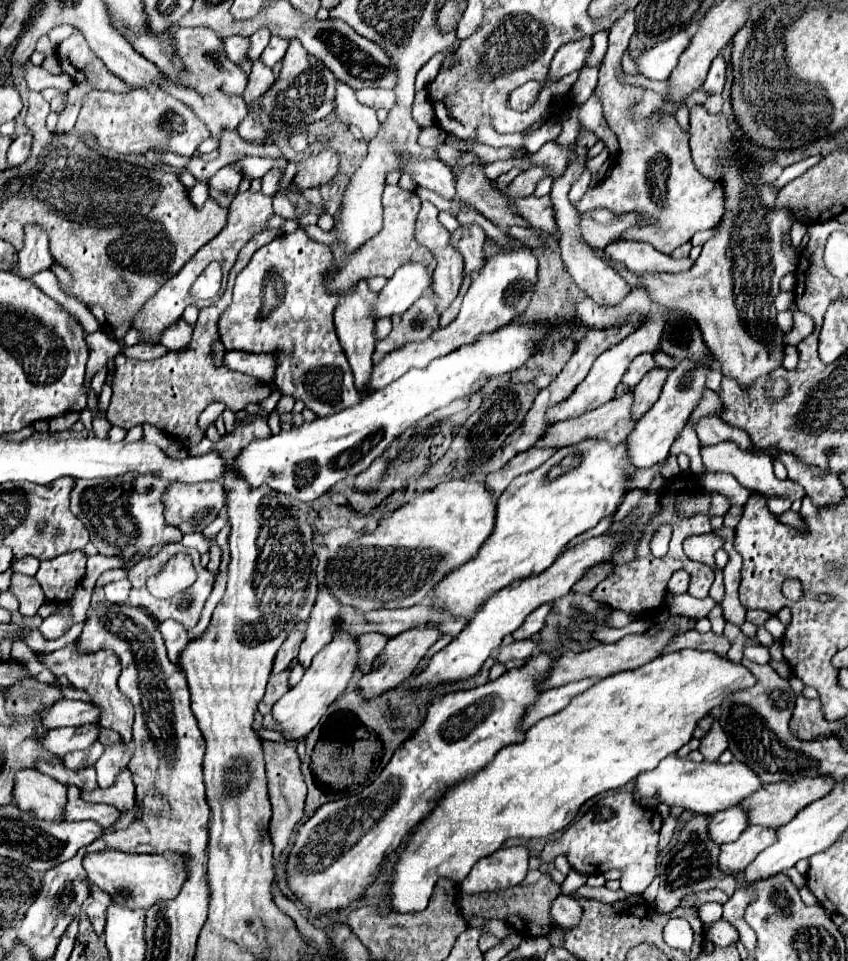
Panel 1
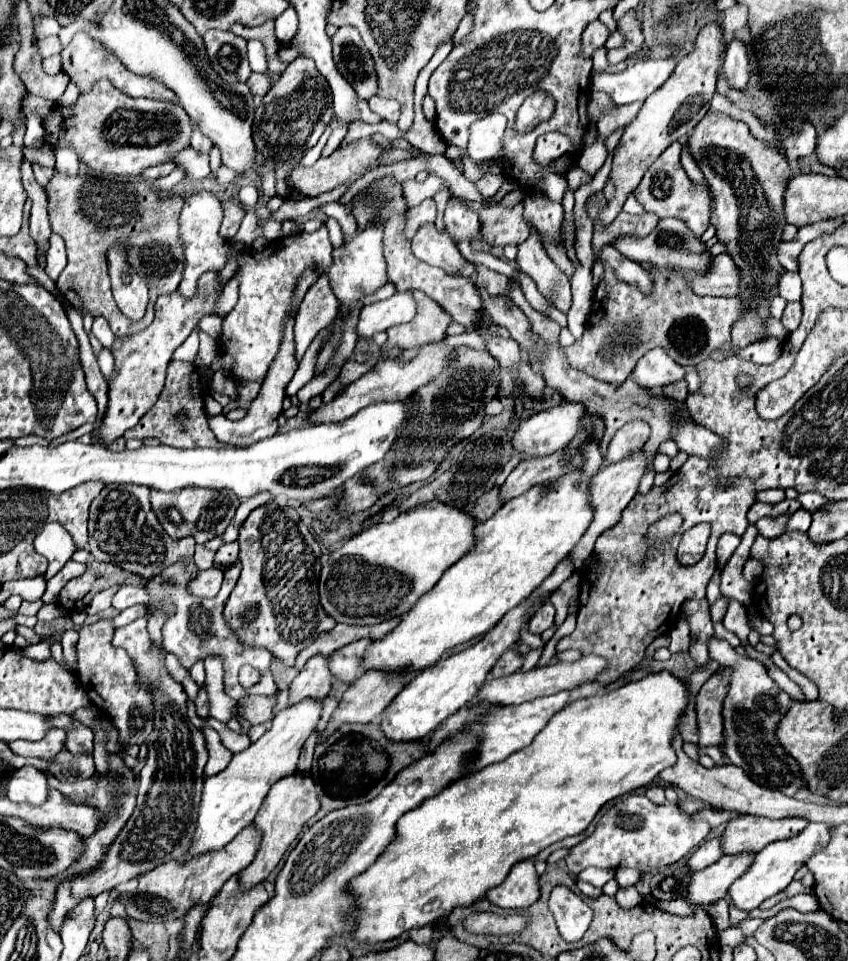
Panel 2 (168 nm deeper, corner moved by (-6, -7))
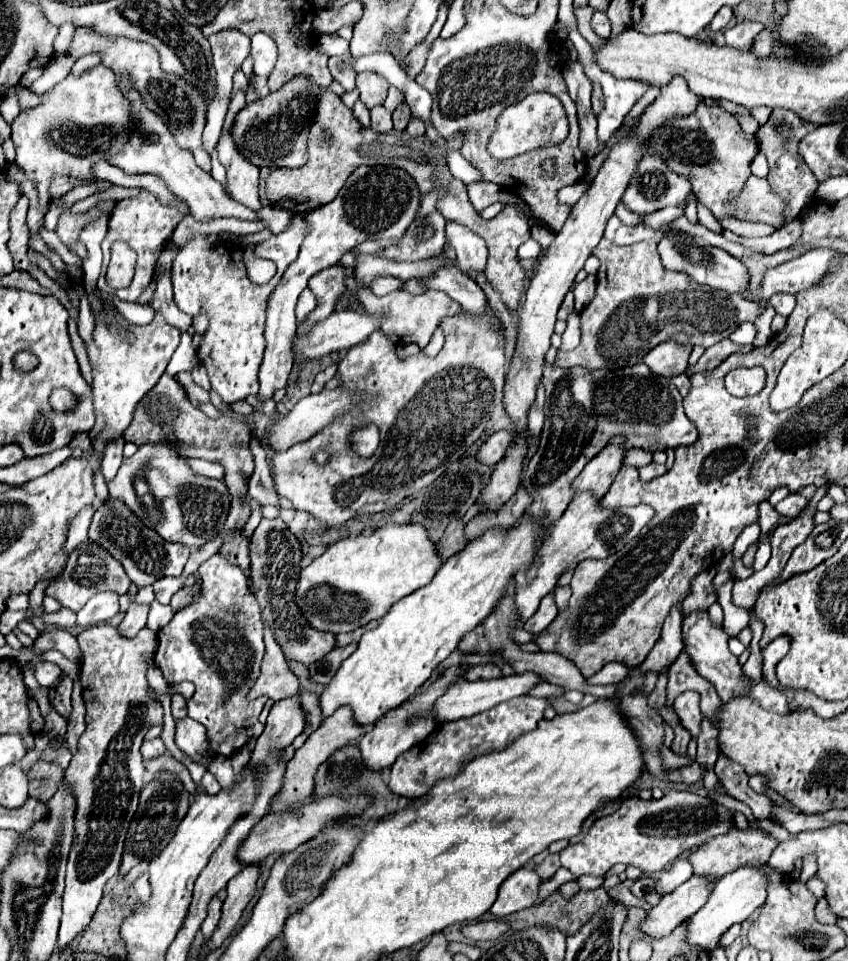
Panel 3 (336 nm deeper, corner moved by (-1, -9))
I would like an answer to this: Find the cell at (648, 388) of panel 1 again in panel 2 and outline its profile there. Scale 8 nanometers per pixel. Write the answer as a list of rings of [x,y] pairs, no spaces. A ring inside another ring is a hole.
[[[630,421],[626,423],[622,429],[618,429],[618,433],[612,437],[610,447],[608,447],[608,463],[616,463],[622,457],[626,457],[628,453],[640,449],[646,439],[650,435],[650,427],[644,421]]]

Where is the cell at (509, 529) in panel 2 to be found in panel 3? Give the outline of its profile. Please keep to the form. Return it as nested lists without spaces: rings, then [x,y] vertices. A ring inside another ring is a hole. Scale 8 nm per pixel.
[[[533,519],[507,531],[487,531],[443,563],[429,585],[397,601],[375,629],[363,633],[357,651],[341,663],[331,683],[325,685],[319,697],[321,721],[347,705],[357,725],[373,727],[383,715],[405,703],[457,649],[463,635],[495,609],[511,577],[531,565],[543,541],[539,533],[541,521]]]

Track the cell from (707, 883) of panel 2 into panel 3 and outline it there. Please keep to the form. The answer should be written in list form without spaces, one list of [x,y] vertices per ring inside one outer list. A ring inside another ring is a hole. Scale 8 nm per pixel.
[[[691,877],[647,911],[647,917],[639,923],[639,931],[651,939],[669,935],[677,925],[703,907],[713,885],[715,883],[707,883],[703,877]]]

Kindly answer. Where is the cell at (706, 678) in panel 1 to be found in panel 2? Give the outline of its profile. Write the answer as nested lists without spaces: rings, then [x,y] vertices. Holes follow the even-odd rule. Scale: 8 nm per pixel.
[[[658,671],[658,673],[648,673],[646,677],[638,679],[638,681],[630,681],[614,691],[608,691],[604,693],[602,697],[600,695],[594,695],[594,697],[586,697],[586,699],[580,699],[580,701],[572,701],[568,707],[564,707],[560,713],[556,713],[548,725],[534,737],[534,741],[512,753],[508,759],[500,761],[500,763],[494,763],[494,765],[488,765],[476,773],[470,773],[470,775],[464,775],[460,777],[458,781],[450,783],[442,793],[438,793],[436,797],[430,797],[426,799],[420,807],[408,811],[406,815],[400,817],[396,829],[398,829],[398,835],[394,839],[394,843],[390,843],[390,847],[384,851],[384,855],[380,855],[380,859],[368,869],[364,871],[362,875],[354,877],[352,879],[352,893],[358,897],[358,907],[360,907],[360,917],[358,917],[358,923],[356,923],[356,939],[358,941],[370,941],[370,943],[376,943],[376,941],[388,941],[388,939],[394,939],[394,937],[400,937],[402,933],[414,929],[414,927],[424,927],[440,917],[446,917],[454,907],[468,907],[472,903],[476,903],[480,897],[484,897],[484,893],[496,885],[500,885],[508,871],[512,869],[514,863],[518,861],[524,861],[524,859],[532,859],[536,853],[540,853],[542,849],[546,849],[548,845],[556,843],[556,841],[562,841],[566,837],[572,837],[572,835],[580,835],[588,825],[590,821],[594,819],[596,811],[610,799],[614,797],[620,797],[624,793],[630,793],[638,787],[646,787],[648,783],[654,781],[654,777],[666,769],[666,767],[672,767],[676,763],[676,753],[674,753],[674,747],[672,747],[672,741],[674,737],[680,733],[678,731],[678,725],[682,721],[682,715],[686,711],[690,703],[690,691],[686,687],[686,683],[678,677],[674,677],[672,673],[668,671]]]

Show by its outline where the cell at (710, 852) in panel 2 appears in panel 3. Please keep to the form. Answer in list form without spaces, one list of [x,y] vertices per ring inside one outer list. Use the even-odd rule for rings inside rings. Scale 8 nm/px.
[[[677,859],[675,863],[671,863],[671,865],[657,877],[655,891],[657,891],[659,895],[667,895],[667,893],[675,891],[679,885],[683,885],[691,875],[693,875],[691,863],[689,863],[687,859]]]

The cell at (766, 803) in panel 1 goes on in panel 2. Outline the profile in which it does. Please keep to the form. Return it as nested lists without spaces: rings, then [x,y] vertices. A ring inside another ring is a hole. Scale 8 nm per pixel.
[[[740,815],[732,821],[728,821],[724,833],[722,833],[722,847],[724,853],[758,853],[768,843],[778,839],[788,839],[800,833],[808,825],[808,819],[768,819],[768,817],[756,817],[756,815]]]

